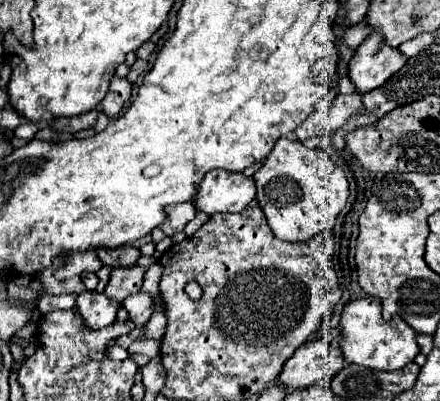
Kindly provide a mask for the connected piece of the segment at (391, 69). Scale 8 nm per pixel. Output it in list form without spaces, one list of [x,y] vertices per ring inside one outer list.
[[[375,33],[359,45],[353,59],[349,61],[349,79],[353,81],[357,93],[363,95],[383,85],[393,73],[401,69],[405,61],[407,59],[401,57],[397,49],[383,45]]]

